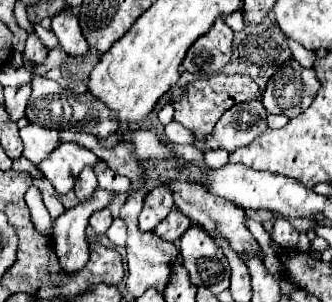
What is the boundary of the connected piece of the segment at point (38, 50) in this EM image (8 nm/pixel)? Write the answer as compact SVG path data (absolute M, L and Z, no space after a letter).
M31 33L27 37L27 45L25 45L25 51L23 51L23 57L33 61L33 63L43 63L45 57L47 57L47 47L39 41L39 37L35 33Z

